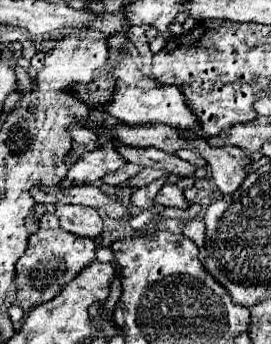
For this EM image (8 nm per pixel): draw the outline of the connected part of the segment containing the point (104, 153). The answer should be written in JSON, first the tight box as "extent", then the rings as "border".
{"extent":[60,142,126,188],"border":[[[104,142],[92,152],[84,152],[78,162],[74,162],[66,174],[66,178],[60,182],[62,188],[70,186],[80,186],[80,184],[94,184],[98,182],[104,174],[114,172],[122,168],[126,160],[114,150],[110,142]]]}

